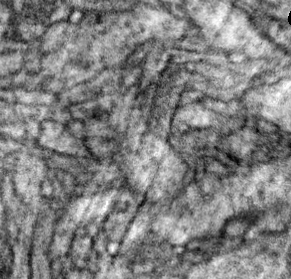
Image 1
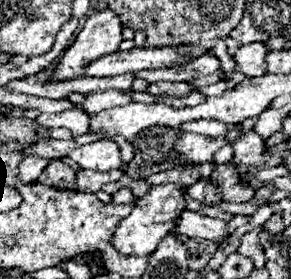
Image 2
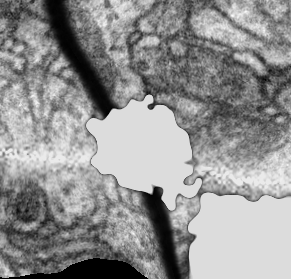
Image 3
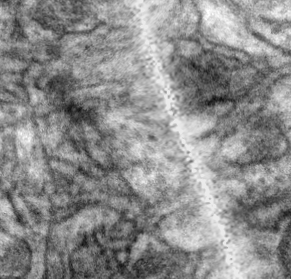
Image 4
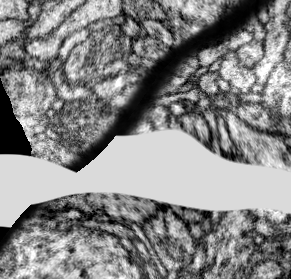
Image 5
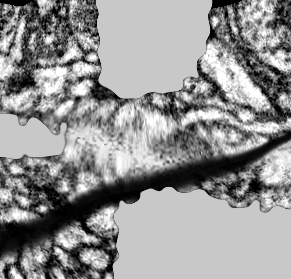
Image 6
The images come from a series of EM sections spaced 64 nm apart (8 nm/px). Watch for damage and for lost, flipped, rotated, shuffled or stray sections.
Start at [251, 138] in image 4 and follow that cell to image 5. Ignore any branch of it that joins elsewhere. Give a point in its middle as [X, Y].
[76, 127]

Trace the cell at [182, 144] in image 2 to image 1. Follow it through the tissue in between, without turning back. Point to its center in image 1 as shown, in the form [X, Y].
[97, 126]

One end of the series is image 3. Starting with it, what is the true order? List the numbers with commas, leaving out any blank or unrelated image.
3, 5, 4, 1, 6, 2

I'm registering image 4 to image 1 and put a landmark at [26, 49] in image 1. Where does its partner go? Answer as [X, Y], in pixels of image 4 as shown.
[34, 50]

